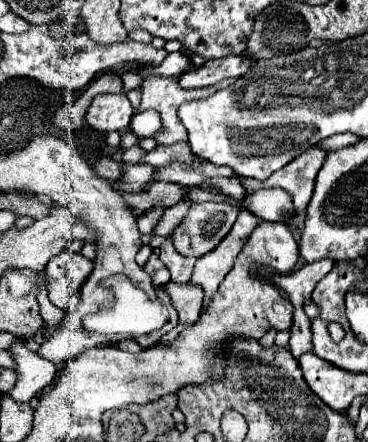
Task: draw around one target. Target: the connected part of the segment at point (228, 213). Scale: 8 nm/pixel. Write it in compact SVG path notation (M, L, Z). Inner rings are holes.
M195 202L173 232L175 250L183 256L203 256L231 230L239 210L227 202Z

